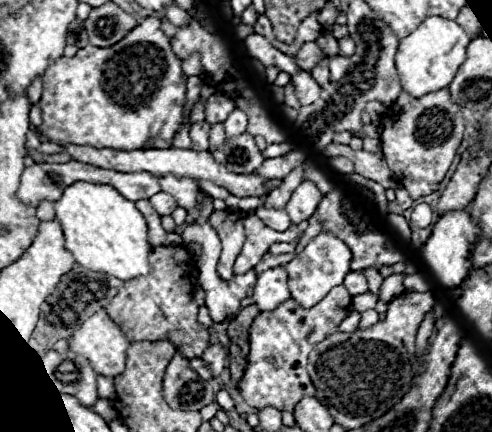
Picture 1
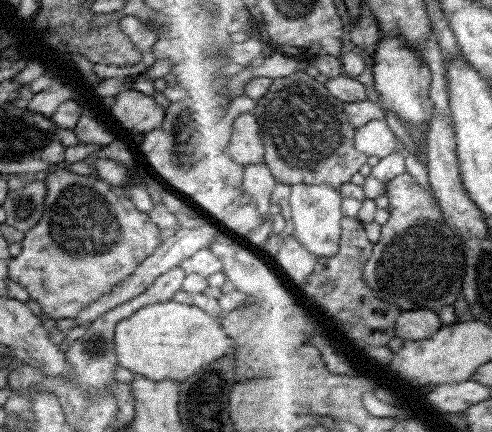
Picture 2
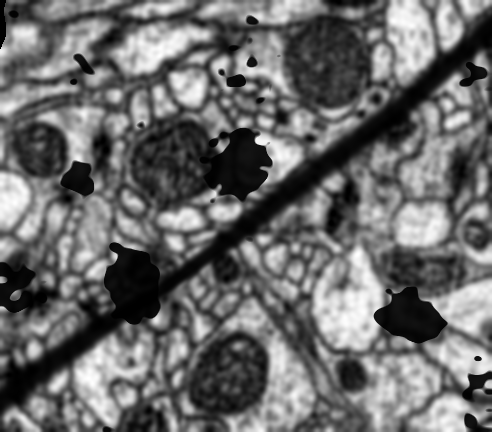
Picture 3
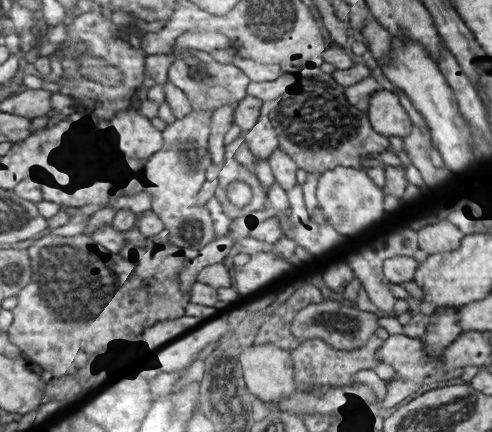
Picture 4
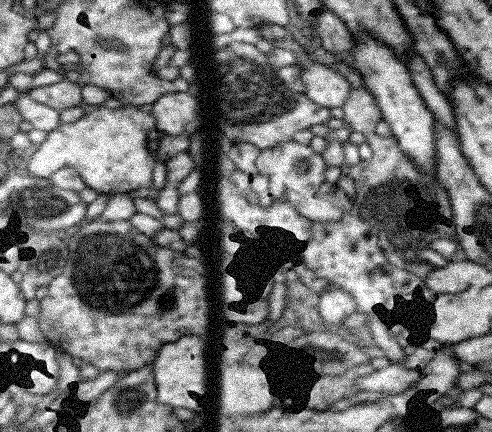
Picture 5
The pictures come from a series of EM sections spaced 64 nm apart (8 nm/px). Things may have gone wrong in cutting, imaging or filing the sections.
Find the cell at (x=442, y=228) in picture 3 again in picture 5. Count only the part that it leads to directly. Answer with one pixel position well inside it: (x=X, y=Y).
(x=247, y=390)

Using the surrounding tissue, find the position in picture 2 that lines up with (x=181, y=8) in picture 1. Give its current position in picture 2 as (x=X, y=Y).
(x=66, y=144)

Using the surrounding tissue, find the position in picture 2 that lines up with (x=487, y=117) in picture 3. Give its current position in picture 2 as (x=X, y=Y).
(x=373, y=431)

